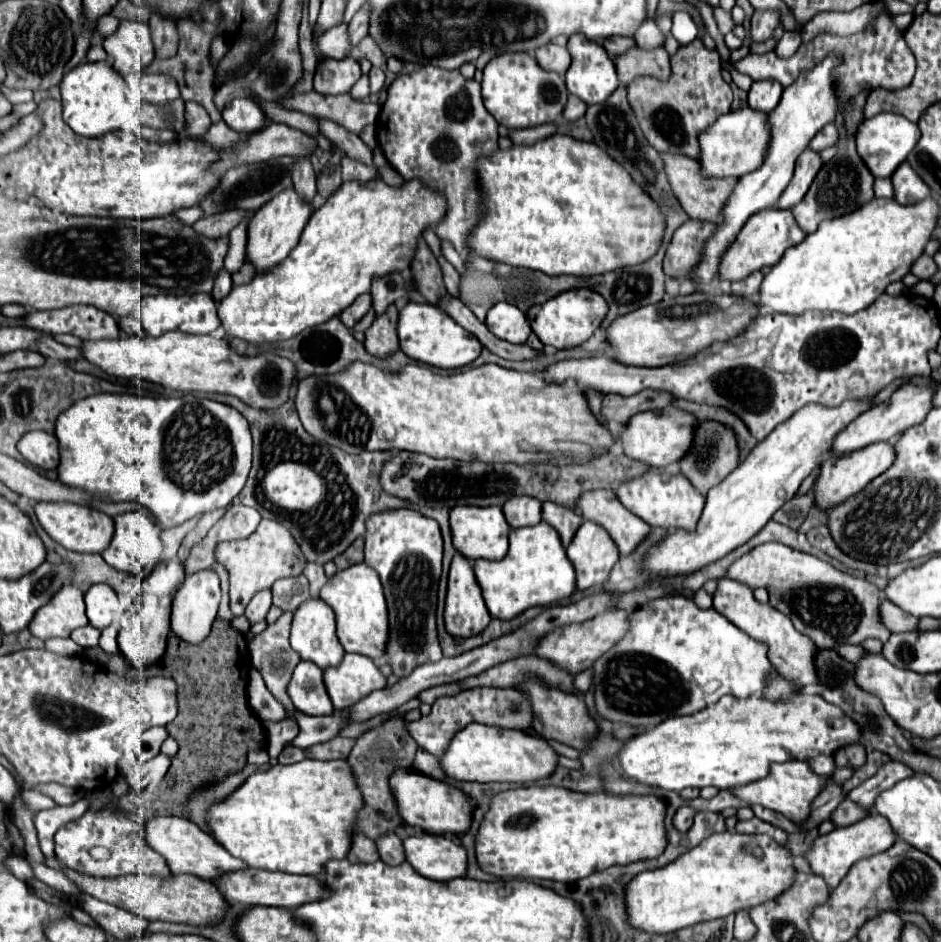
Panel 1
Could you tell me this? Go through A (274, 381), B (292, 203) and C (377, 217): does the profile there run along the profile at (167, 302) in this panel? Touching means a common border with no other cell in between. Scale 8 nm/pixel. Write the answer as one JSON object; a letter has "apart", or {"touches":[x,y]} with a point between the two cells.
{"A":{"touches":[181,331]},"B":"apart","C":{"touches":[217,316]}}

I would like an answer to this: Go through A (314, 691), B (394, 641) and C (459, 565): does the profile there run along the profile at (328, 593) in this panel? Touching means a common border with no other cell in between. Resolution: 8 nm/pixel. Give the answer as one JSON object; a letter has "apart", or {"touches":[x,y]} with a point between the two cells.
{"A":"apart","B":{"touches":[385,603]},"C":"apart"}

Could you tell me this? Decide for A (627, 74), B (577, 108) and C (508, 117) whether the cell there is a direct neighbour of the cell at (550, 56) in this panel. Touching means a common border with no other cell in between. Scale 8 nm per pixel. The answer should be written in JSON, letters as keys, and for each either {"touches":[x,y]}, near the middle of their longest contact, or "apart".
{"A":"apart","B":"apart","C":{"touches":[545,68]}}

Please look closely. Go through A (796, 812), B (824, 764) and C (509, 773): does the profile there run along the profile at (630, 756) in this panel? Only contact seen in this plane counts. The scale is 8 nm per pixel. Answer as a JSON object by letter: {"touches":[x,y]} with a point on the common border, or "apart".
{"A":{"touches":[768,772]},"B":{"touches":[818,753]},"C":"apart"}

